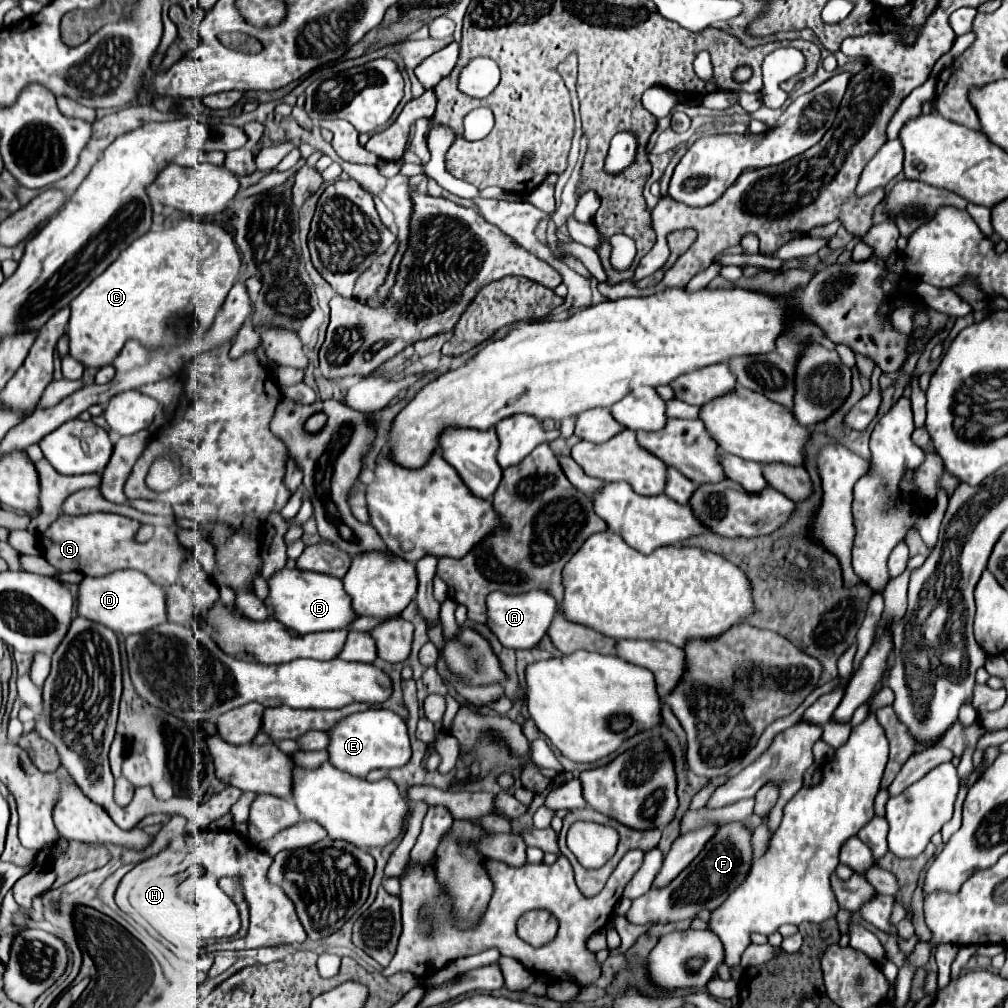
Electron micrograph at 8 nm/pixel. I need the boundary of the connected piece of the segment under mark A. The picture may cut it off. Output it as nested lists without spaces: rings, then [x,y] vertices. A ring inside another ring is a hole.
[[[492,591],[486,595],[486,611],[488,611],[486,625],[492,629],[492,633],[498,637],[498,641],[504,647],[532,649],[546,635],[548,625],[552,623],[552,617],[554,617],[554,605],[556,605],[556,599],[544,591],[528,591],[520,595]]]

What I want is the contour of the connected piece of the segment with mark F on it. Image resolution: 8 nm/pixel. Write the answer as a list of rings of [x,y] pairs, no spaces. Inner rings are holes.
[[[728,823],[718,831],[718,835],[704,847],[704,851],[666,887],[650,889],[642,897],[634,899],[626,917],[630,923],[642,925],[648,921],[668,923],[678,919],[692,919],[700,909],[716,909],[728,897],[730,889],[744,881],[744,873],[748,873],[752,865],[752,851],[748,849],[748,837],[752,831],[744,829],[744,823]]]

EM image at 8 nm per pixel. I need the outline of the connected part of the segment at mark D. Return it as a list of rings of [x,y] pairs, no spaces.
[[[120,569],[104,577],[84,577],[78,583],[78,615],[112,629],[116,635],[142,633],[166,621],[166,593],[134,569]]]

